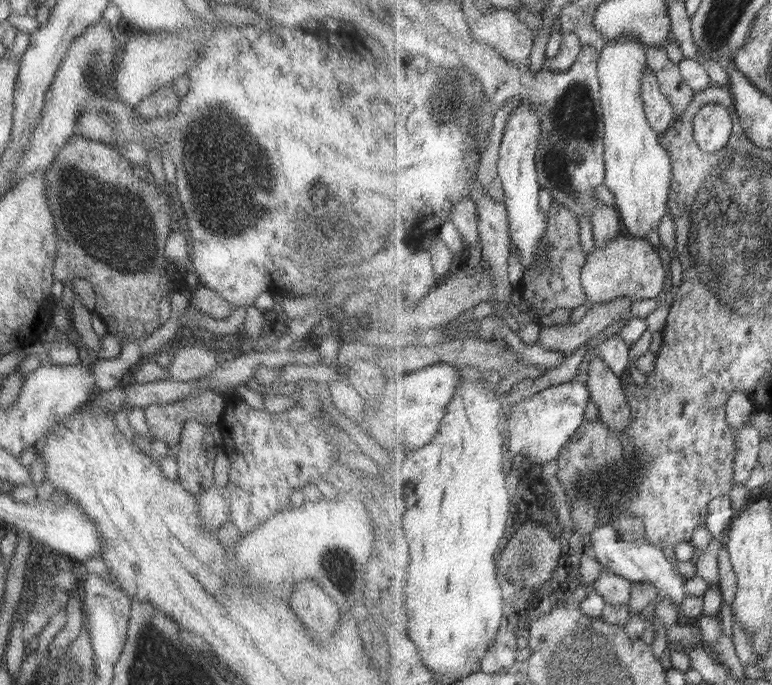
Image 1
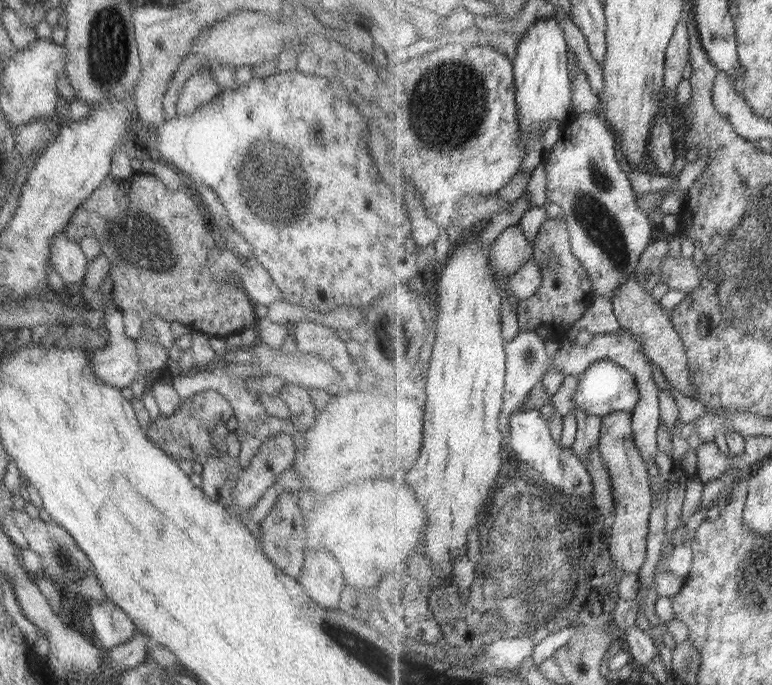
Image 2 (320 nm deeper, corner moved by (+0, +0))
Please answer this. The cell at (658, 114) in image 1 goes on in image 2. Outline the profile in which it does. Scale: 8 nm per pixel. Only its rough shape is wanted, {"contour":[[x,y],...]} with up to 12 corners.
{"contour":[[661,113],[648,153],[657,174],[669,177],[677,160],[673,128]]}

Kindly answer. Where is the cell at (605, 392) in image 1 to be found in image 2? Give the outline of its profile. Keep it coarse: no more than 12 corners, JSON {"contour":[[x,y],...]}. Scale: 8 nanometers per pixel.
{"contour":[[633,412],[602,417],[616,504],[607,541],[625,574],[648,562],[654,497]]}

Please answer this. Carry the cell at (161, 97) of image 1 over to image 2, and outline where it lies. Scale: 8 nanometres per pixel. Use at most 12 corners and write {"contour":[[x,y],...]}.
{"contour":[[211,68],[183,83],[176,114],[189,114],[219,93]]}

